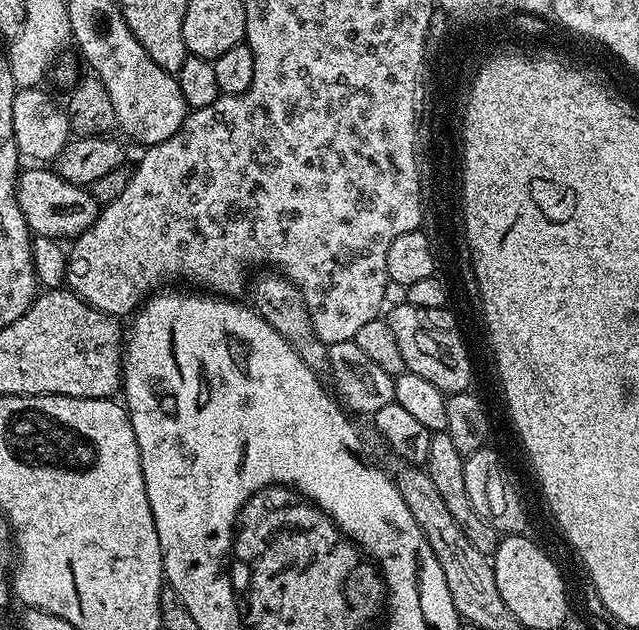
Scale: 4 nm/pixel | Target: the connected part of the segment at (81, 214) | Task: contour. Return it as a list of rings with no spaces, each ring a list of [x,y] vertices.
[[[26,167],[17,177],[17,201],[33,236],[65,242],[80,236],[97,221],[99,205],[84,187],[67,182],[52,167],[29,167],[33,168]]]

